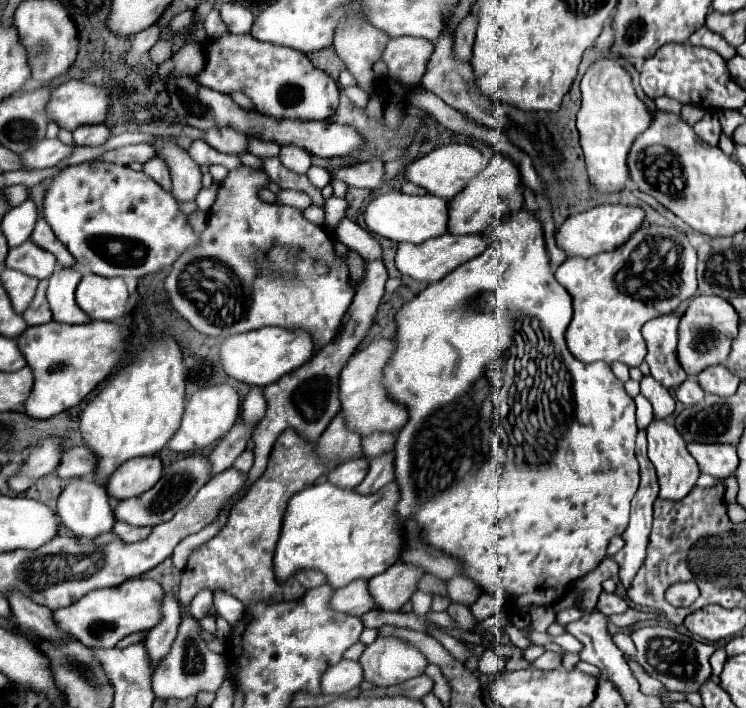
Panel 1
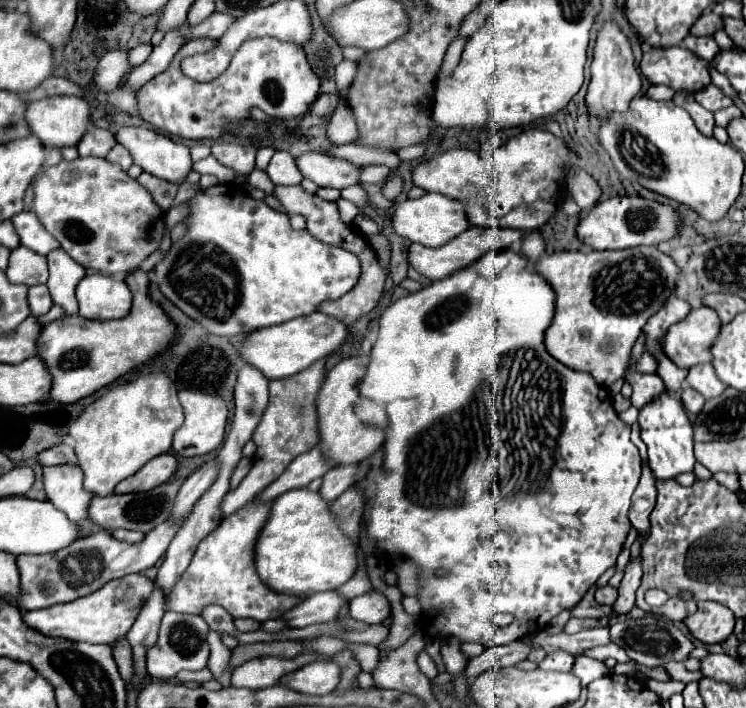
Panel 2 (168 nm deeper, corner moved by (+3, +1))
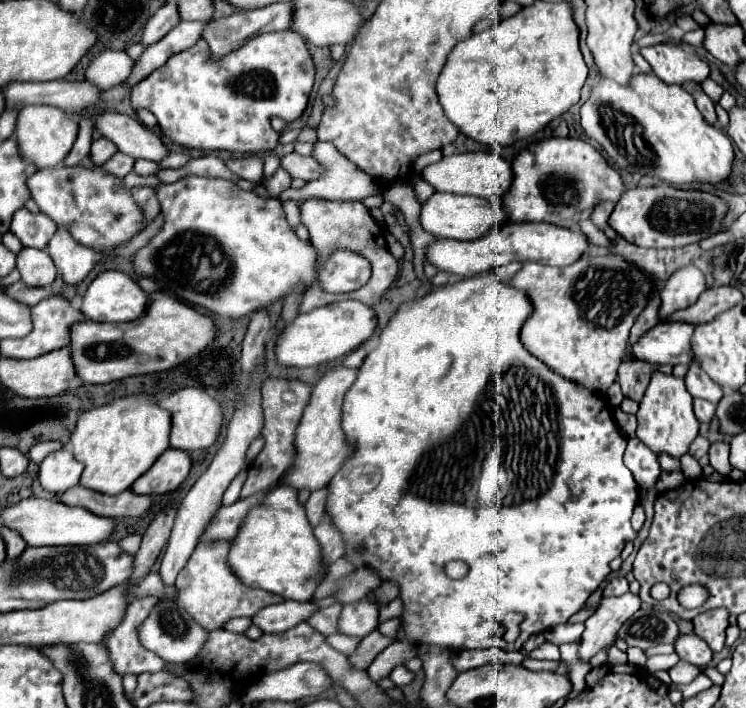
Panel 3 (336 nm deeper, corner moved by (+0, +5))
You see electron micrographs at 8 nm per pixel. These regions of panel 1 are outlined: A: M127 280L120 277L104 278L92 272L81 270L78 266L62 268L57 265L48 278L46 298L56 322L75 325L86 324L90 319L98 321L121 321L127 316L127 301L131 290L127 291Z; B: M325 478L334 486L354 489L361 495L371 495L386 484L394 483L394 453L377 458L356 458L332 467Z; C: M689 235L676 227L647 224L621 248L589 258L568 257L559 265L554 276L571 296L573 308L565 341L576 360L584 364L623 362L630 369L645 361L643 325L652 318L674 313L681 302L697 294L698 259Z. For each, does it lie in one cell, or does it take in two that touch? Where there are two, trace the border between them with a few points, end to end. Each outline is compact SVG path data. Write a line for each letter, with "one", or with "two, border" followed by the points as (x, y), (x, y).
A: two, border (84, 272), (76, 285), (74, 296), (76, 303), (89, 319)
B: two, border (368, 458), (367, 472), (354, 489)
C: one

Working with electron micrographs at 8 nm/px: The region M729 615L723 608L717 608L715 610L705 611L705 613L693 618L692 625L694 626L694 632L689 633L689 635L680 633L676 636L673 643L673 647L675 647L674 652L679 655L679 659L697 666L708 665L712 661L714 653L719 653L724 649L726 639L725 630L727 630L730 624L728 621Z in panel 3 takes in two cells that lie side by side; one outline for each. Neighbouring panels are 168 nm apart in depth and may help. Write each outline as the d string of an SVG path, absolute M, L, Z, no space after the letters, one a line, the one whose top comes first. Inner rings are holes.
M717 608L705 611L705 613L699 614L692 619L694 633L707 643L713 654L719 653L724 649L725 630L730 624L728 621L729 615L723 608Z
M694 632L689 633L689 635L680 633L676 636L673 647L675 647L674 652L679 655L680 660L688 661L697 666L708 665L714 656L707 643Z

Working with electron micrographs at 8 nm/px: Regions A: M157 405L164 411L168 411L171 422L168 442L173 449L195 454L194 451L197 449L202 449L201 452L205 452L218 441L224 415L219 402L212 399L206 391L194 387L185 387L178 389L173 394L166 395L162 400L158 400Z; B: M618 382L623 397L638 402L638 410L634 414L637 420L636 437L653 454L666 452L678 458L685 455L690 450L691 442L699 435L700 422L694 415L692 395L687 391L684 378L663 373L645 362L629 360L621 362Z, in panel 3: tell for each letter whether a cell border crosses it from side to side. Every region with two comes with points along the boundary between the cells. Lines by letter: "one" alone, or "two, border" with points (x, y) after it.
A: one
B: two, border (654, 368), (647, 385), (639, 402)

